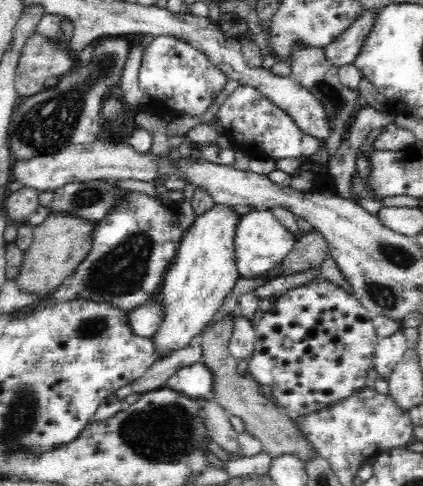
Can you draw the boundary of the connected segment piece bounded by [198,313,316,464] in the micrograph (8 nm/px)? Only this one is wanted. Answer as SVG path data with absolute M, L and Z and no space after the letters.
M230 313L215 322L214 326L206 328L198 341L202 347L201 362L206 364L210 373L214 375L212 393L216 403L242 420L245 432L262 444L263 454L269 455L271 459L292 454L300 458L304 464L308 464L316 457L316 449L312 447L310 440L306 439L305 432L302 432L298 424L284 412L282 407L278 407L272 398L260 392L261 386L249 374L238 376L239 362L229 351L229 338L233 332L234 320L236 320L236 313Z

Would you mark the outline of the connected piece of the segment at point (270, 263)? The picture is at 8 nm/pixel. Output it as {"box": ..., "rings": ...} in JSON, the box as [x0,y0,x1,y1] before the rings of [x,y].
{"box":[234,210,299,278],"rings":[[[256,210],[242,215],[234,235],[234,250],[239,276],[256,278],[276,270],[283,258],[293,249],[299,236],[292,234],[272,215],[270,210]]]}

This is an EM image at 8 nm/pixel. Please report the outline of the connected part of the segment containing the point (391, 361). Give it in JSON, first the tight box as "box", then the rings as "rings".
{"box":[373,329,406,380],"rings":[[[402,329],[388,337],[379,339],[373,352],[376,373],[385,376],[387,380],[406,351],[406,337],[404,337]]]}

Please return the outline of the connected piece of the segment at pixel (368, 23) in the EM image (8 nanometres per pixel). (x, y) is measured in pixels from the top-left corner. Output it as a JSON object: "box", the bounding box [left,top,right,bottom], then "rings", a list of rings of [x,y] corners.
{"box":[324,9,376,68],"rings":[[[376,9],[364,10],[362,16],[345,33],[324,49],[326,59],[330,64],[336,68],[354,65],[359,50],[362,50],[362,44],[366,42],[366,36],[371,34],[375,14]]]}

